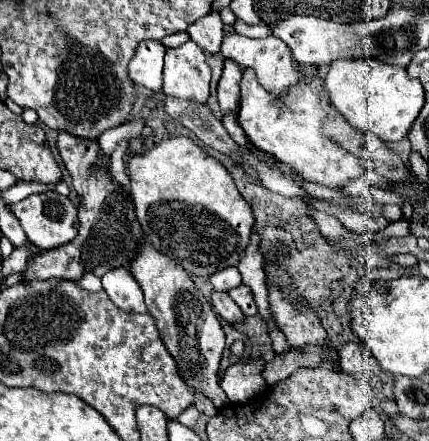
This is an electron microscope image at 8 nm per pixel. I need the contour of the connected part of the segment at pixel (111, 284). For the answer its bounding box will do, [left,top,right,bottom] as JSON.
[104,268,148,314]

